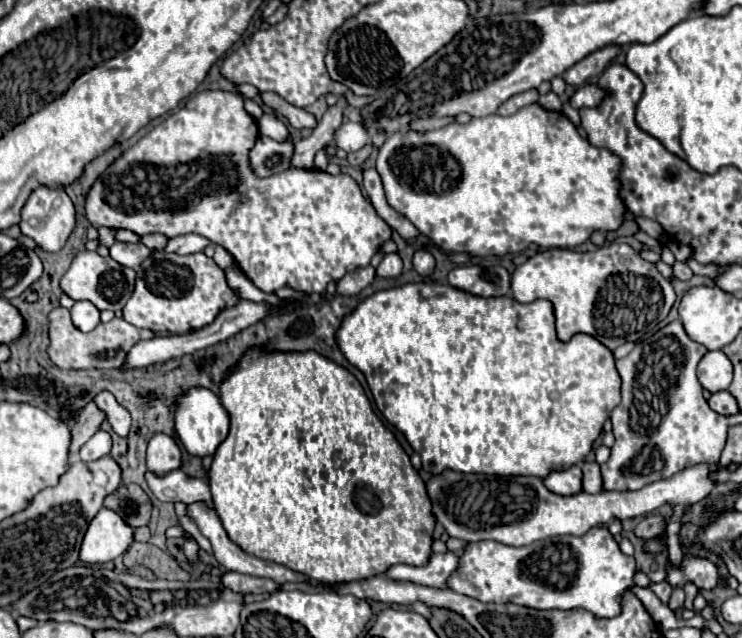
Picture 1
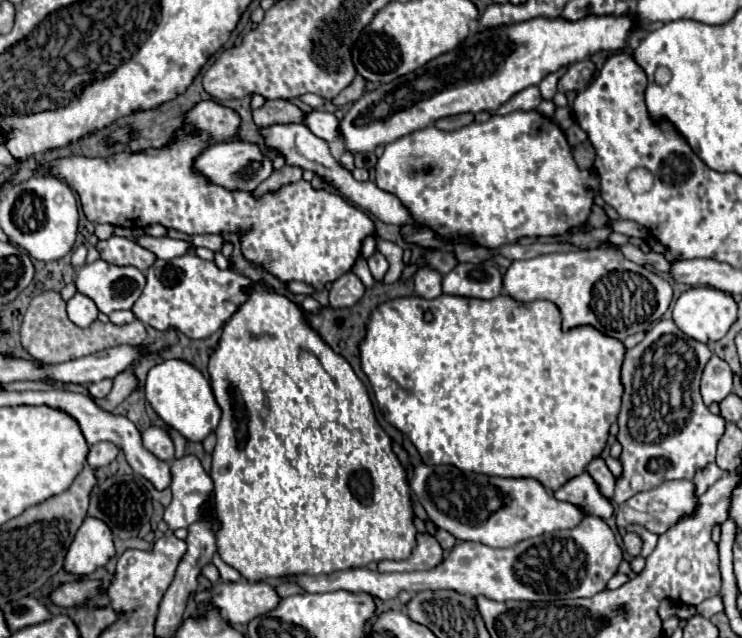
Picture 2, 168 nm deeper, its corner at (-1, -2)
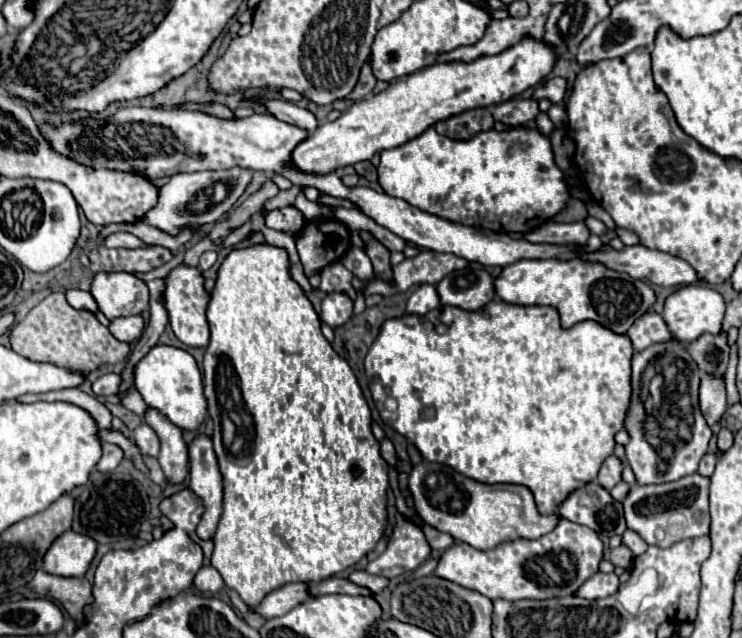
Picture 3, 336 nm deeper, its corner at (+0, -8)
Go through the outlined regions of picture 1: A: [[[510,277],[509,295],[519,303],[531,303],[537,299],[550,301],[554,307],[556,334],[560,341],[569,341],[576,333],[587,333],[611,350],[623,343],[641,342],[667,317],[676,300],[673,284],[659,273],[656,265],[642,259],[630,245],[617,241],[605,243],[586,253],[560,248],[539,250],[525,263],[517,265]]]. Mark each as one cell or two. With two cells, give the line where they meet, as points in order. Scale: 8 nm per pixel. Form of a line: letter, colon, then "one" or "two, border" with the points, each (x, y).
A: one

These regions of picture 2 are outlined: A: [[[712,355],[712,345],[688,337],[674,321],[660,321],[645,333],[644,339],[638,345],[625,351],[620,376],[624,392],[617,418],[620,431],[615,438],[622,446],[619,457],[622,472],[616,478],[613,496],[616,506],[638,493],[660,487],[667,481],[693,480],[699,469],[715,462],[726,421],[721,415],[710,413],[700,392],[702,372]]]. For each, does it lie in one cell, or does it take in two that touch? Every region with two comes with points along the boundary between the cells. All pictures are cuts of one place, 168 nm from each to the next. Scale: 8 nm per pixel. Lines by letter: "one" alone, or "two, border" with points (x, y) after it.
A: one

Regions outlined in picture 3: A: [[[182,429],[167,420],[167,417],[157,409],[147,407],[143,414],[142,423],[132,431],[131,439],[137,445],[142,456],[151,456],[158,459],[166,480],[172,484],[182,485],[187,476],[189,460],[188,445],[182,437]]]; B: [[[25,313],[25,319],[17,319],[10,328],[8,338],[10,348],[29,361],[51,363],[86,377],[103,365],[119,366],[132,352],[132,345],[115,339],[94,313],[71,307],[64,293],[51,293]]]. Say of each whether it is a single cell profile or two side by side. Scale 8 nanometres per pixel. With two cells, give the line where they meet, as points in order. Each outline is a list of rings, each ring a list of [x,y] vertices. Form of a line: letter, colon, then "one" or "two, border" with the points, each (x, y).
A: two, border (142, 422), (159, 439), (158, 455), (155, 457)
B: one

